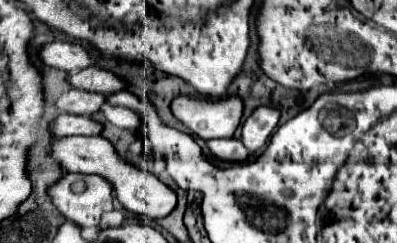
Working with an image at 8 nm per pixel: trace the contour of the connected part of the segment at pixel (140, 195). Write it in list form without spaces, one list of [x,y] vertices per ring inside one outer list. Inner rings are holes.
[[[100,135],[98,137],[62,137],[62,139],[56,139],[52,155],[70,173],[86,173],[86,175],[94,173],[94,175],[100,175],[100,177],[108,179],[116,189],[118,203],[126,211],[142,215],[148,221],[164,219],[176,207],[176,193],[168,185],[164,185],[156,175],[152,175],[152,173],[148,173],[144,169],[138,169],[132,163],[124,161],[116,153],[112,143],[108,139],[104,139],[104,137],[100,137]]]

